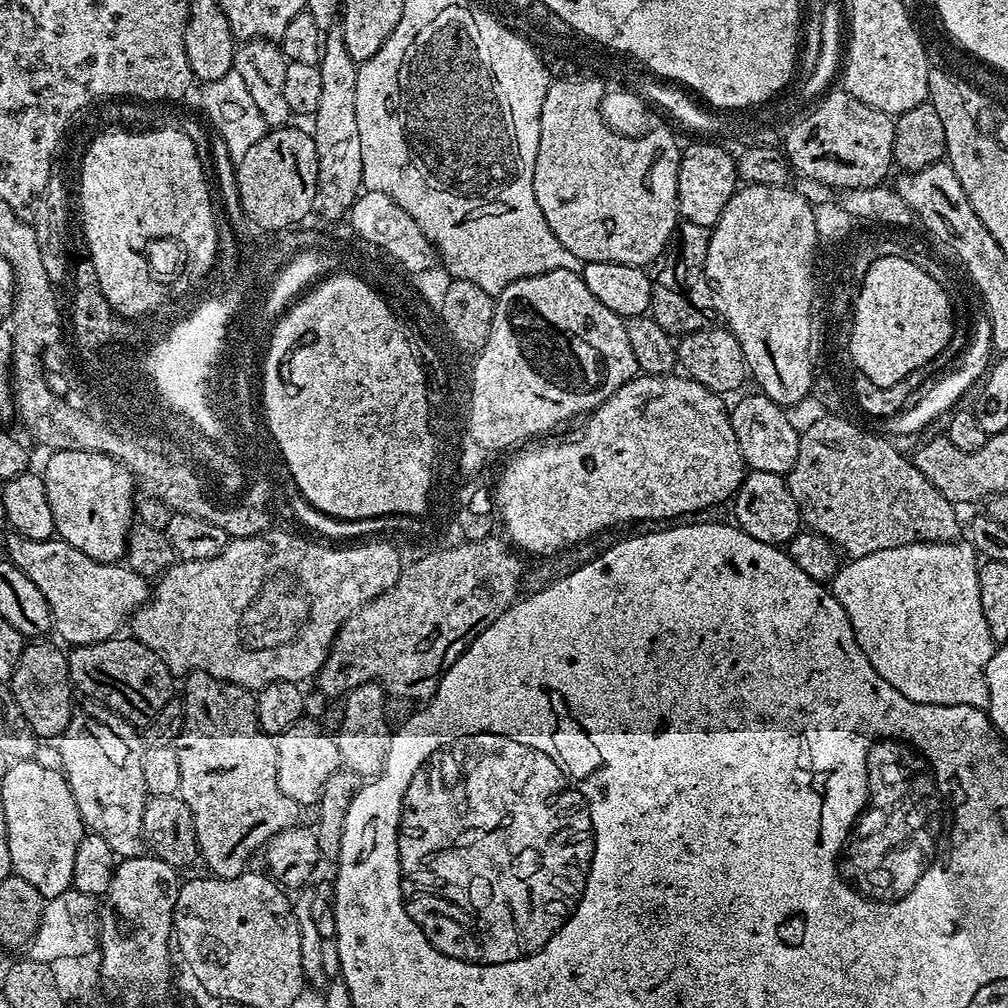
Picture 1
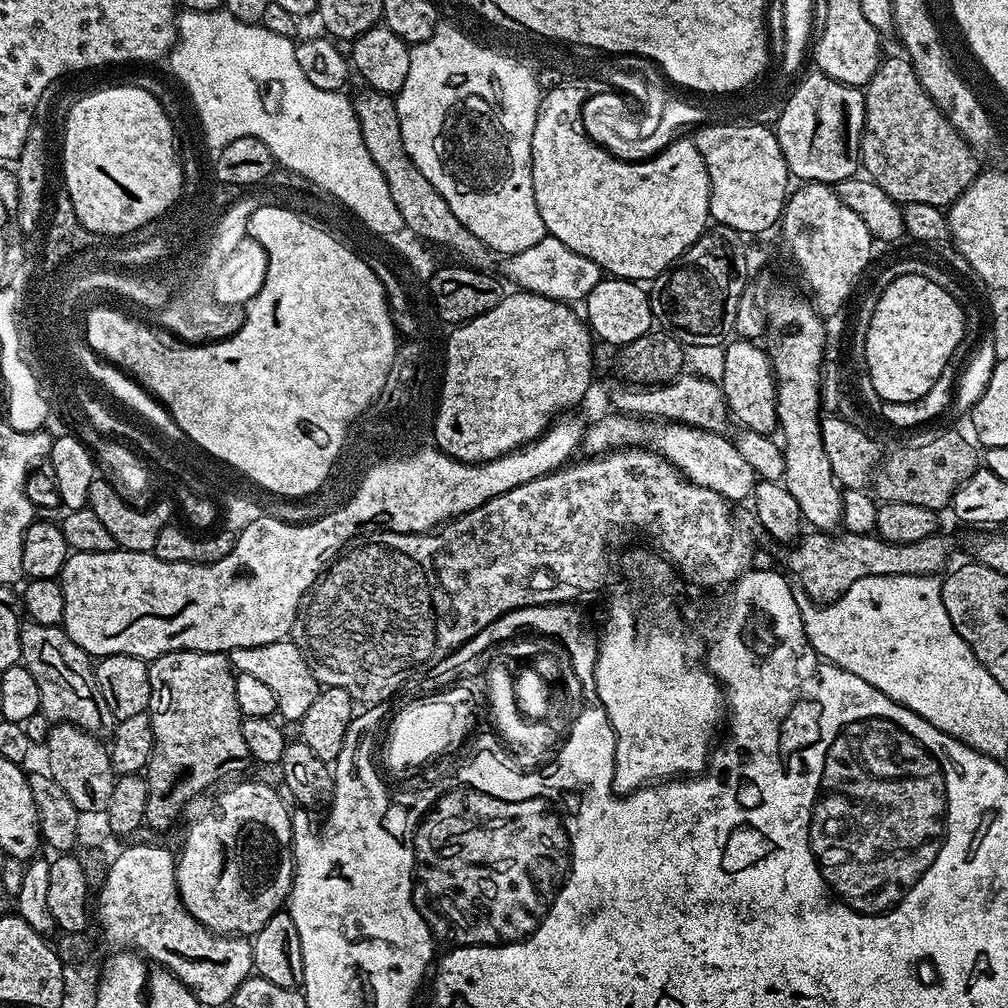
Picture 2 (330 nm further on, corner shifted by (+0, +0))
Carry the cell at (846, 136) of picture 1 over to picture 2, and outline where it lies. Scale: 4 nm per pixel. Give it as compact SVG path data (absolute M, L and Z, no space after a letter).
M812 70L812 73L793 90L792 97L783 101L774 131L778 138L778 146L786 158L788 171L795 179L797 176L797 181L835 186L838 182L857 175L862 168L860 139L864 133L863 91L825 76L819 70Z

